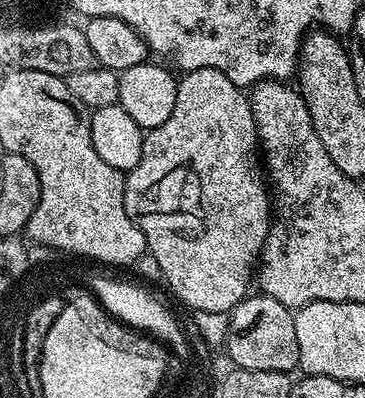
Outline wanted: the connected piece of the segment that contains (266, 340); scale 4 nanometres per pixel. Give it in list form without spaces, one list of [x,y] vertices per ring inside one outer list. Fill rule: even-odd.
[[[260,292],[246,296],[228,313],[224,348],[230,353],[232,365],[239,369],[267,369],[293,372],[299,366],[299,340],[295,340],[294,311],[271,300]],[[254,297],[254,298],[253,298]]]

